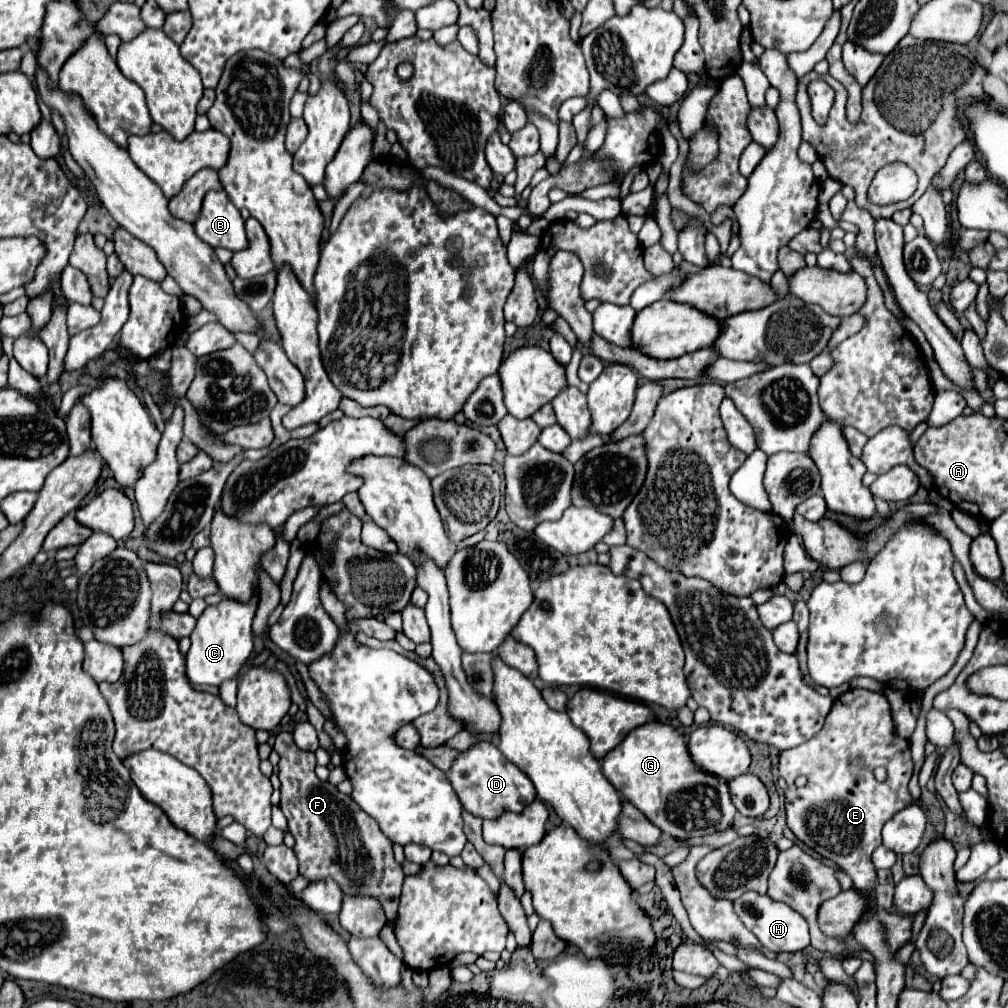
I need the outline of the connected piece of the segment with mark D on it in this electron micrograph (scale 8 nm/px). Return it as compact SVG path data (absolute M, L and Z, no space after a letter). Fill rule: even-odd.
M475 742L467 750L459 752L447 772L449 782L463 806L473 816L497 820L503 812L521 812L527 804L535 800L533 784L521 776L521 770L515 764L509 764L505 756L501 756L499 748L491 742Z

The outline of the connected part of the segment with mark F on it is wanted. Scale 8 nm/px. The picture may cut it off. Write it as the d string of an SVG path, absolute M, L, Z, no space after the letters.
M279 732L273 750L281 756L279 806L287 818L287 828L295 838L293 850L299 860L301 876L309 882L333 878L343 894L363 894L379 900L391 922L397 916L401 884L405 878L393 858L393 842L377 828L377 820L363 812L351 796L339 794L337 786L317 778L315 754L297 748L291 732Z

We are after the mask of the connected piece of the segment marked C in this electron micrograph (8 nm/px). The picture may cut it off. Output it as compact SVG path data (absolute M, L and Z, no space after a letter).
M223 598L215 606L207 606L205 612L197 618L197 626L191 632L191 648L185 656L187 660L187 678L193 684L223 684L225 680L237 678L253 650L251 622L255 618L257 600L241 604L237 600Z

